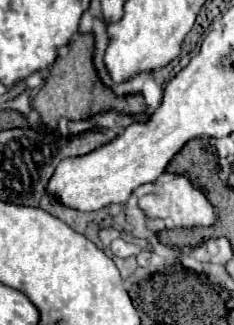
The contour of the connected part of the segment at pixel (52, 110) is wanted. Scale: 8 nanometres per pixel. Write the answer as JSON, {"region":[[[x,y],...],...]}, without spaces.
{"region":[[[78,33],[68,45],[68,53],[60,55],[56,59],[56,63],[52,65],[50,79],[46,81],[46,85],[34,99],[34,109],[40,113],[44,125],[54,125],[60,117],[86,119],[86,117],[94,115],[96,111],[104,111],[104,109],[116,109],[120,113],[142,113],[146,109],[146,103],[140,93],[118,97],[118,95],[114,95],[114,91],[110,87],[106,87],[98,79],[96,67],[92,61],[94,43],[96,41],[94,41],[92,33]]]}

